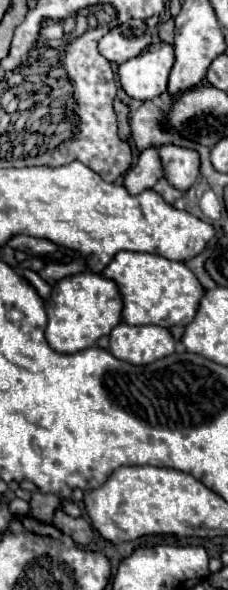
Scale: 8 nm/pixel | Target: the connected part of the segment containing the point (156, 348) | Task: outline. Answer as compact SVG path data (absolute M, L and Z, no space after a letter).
M121 322L111 334L111 354L131 364L151 364L175 352L175 338L161 326L131 326Z

